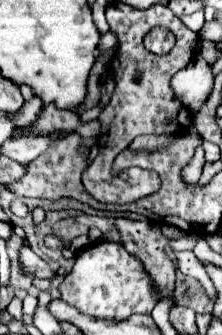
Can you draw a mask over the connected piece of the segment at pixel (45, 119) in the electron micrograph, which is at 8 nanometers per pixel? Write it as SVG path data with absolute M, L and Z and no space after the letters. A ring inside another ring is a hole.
M47 104L41 108L37 120L25 128L21 128L21 136L41 136L41 134L51 134L55 130L65 130L65 132L77 132L81 126L81 120L77 114L71 110L59 110L55 104Z

